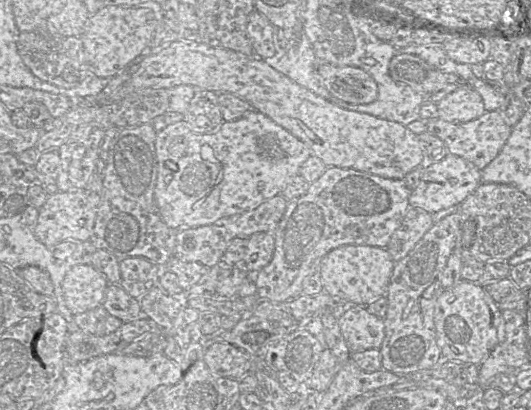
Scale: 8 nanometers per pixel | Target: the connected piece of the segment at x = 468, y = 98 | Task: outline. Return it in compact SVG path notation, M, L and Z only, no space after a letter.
M459 87L437 103L439 118L465 123L481 117L486 110L481 95L471 87Z

